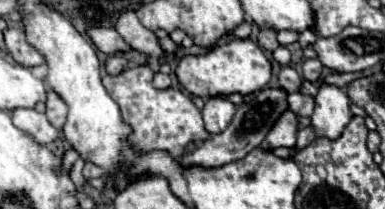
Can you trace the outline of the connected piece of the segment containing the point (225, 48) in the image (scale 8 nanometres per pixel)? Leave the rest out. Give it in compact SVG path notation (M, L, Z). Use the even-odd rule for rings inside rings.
M230 39L218 43L204 55L184 55L176 67L176 77L180 85L202 99L210 99L214 95L248 95L254 91L262 91L272 77L272 63L266 53L250 39Z

